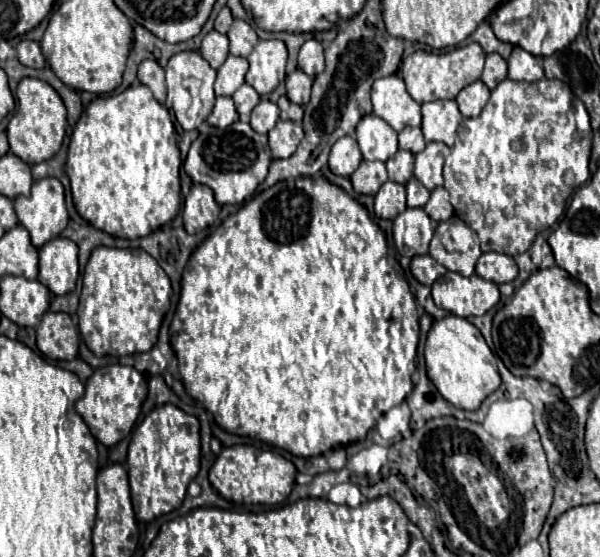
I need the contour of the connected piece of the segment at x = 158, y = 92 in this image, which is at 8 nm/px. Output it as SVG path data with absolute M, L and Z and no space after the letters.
M147 59L139 65L139 81L143 85L147 85L155 99L159 103L165 103L165 95L167 95L167 89L165 89L165 71L159 63L155 63L153 59Z

